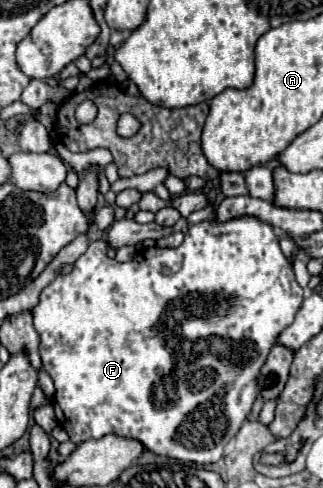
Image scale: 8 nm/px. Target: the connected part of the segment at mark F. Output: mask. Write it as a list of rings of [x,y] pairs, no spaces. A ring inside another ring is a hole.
[[[236,217],[232,221],[214,221],[206,219],[192,225],[184,237],[184,243],[176,249],[160,249],[150,247],[138,251],[134,259],[126,263],[118,263],[106,255],[106,241],[92,241],[88,251],[74,263],[72,271],[66,275],[58,275],[42,293],[38,305],[32,309],[34,327],[40,333],[40,355],[44,371],[52,377],[56,393],[54,393],[54,411],[56,419],[62,429],[70,435],[72,443],[84,443],[88,439],[100,439],[108,433],[132,437],[142,441],[142,445],[158,455],[174,457],[180,461],[194,461],[194,463],[216,463],[224,455],[224,447],[232,435],[240,429],[251,412],[253,403],[258,395],[257,378],[264,359],[269,354],[272,345],[276,343],[280,331],[294,321],[304,299],[304,289],[296,283],[292,263],[284,257],[278,237],[272,225],[260,221],[258,217]],[[194,343],[204,343],[196,347]],[[228,347],[254,347],[254,349],[226,349]],[[190,407],[190,409],[184,409]]]

